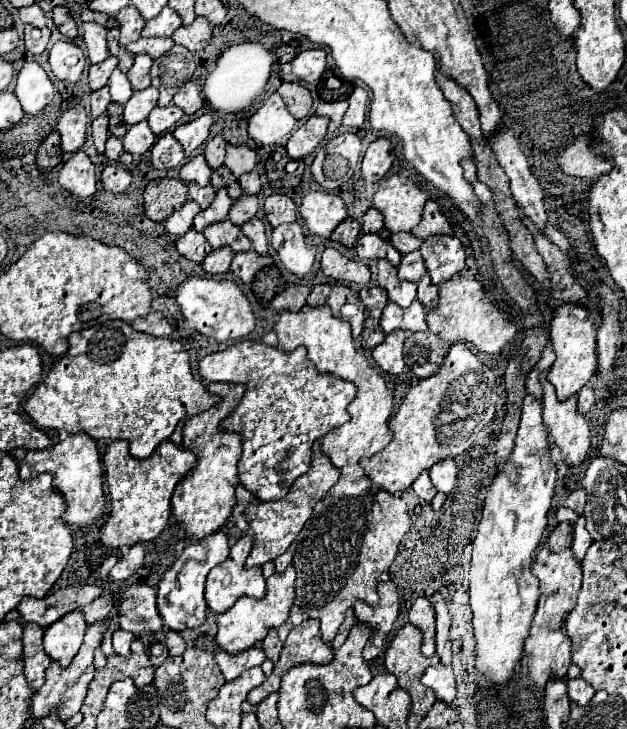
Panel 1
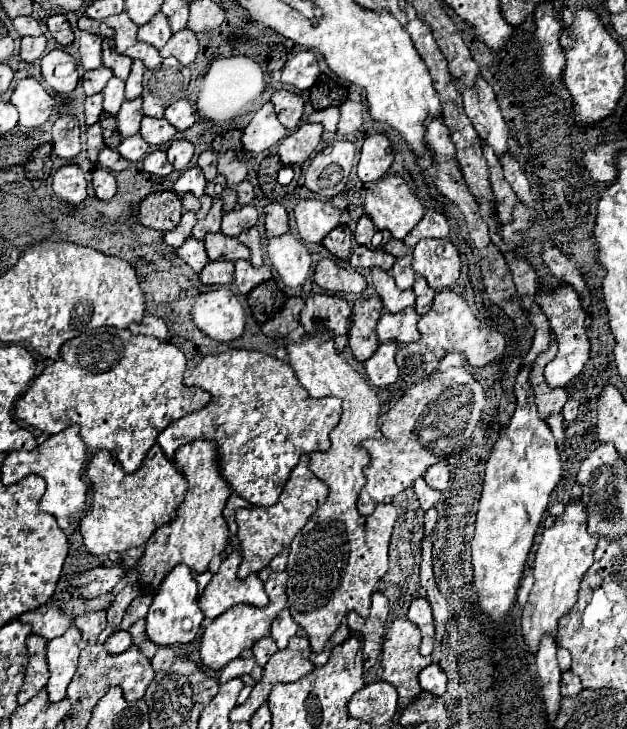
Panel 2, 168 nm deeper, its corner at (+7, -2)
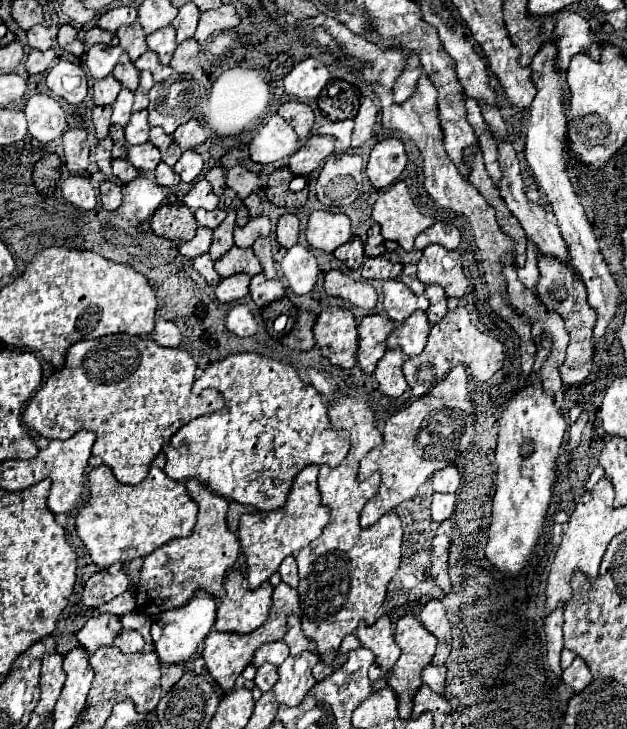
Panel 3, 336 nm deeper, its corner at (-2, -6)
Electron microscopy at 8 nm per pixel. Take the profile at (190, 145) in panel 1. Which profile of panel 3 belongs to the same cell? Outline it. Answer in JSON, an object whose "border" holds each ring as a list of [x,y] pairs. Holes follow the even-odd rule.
{"border":[[[187,150],[179,158],[179,162],[173,166],[173,170],[179,174],[183,182],[193,182],[203,170],[203,160],[195,150]]]}

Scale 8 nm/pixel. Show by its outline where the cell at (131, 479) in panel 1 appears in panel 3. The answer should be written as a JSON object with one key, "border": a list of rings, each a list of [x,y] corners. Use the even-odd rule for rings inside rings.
{"border":[[[165,454],[153,462],[141,484],[127,486],[113,478],[111,468],[99,466],[87,474],[87,502],[75,518],[77,536],[85,544],[93,564],[109,568],[111,564],[127,564],[133,558],[145,558],[159,546],[175,538],[185,538],[197,522],[197,504],[189,498],[185,484],[171,480],[165,472]]]}

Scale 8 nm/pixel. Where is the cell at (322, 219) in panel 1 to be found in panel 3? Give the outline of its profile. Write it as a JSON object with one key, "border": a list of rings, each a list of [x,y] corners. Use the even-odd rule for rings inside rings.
{"border":[[[315,210],[309,216],[305,230],[309,246],[325,252],[335,252],[351,238],[351,222],[345,214],[333,214],[327,210]]]}

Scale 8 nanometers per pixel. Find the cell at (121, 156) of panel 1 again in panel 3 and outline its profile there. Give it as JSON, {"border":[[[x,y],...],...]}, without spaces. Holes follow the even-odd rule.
{"border":[[[113,160],[111,166],[113,166],[113,176],[117,180],[121,180],[123,184],[131,182],[131,180],[135,180],[139,176],[139,170],[129,160]]]}

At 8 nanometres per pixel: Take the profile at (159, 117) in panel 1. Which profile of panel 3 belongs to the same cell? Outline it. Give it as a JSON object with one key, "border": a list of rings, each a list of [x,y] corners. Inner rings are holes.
{"border":[[[151,128],[151,144],[161,150],[163,162],[167,166],[173,166],[183,154],[183,150],[175,144],[175,140],[169,134],[165,134],[161,128]]]}

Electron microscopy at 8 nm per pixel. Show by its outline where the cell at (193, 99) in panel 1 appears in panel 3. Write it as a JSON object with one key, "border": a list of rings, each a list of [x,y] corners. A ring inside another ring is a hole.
{"border":[[[189,120],[185,126],[179,126],[179,128],[175,130],[173,140],[175,140],[183,150],[189,150],[189,148],[195,148],[195,146],[203,144],[209,136],[211,136],[211,132],[207,132],[207,128],[199,124],[199,120]]]}

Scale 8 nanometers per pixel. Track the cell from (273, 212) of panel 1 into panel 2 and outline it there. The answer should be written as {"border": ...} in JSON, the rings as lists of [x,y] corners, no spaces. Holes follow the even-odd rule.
{"border":[[[274,202],[264,208],[264,226],[266,226],[266,236],[274,238],[280,234],[288,232],[288,212],[282,204]]]}

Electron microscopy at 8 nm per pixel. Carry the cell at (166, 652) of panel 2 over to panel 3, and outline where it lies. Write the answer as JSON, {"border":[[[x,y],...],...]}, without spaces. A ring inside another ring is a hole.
{"border":[[[183,664],[177,666],[163,666],[163,678],[161,678],[161,686],[165,692],[171,690],[171,686],[175,686],[179,682],[179,678],[183,676]]]}

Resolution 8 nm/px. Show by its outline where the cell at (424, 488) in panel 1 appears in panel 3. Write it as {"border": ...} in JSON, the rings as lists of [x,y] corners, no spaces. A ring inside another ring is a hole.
{"border":[[[433,494],[433,504],[431,504],[431,514],[435,522],[443,522],[453,514],[455,506],[455,494]]]}

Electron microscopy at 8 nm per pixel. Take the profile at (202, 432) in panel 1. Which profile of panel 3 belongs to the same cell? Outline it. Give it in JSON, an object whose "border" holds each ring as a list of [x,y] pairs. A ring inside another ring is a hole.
{"border":[[[195,478],[185,482],[185,486],[189,496],[199,506],[197,524],[189,538],[171,540],[169,544],[157,548],[153,554],[145,558],[137,590],[133,592],[137,604],[135,610],[145,616],[155,616],[165,610],[181,608],[197,590],[205,590],[213,598],[223,600],[225,590],[221,582],[241,552],[237,536],[227,530],[227,522],[225,522],[229,500],[213,494],[205,484],[201,486],[201,482]]]}

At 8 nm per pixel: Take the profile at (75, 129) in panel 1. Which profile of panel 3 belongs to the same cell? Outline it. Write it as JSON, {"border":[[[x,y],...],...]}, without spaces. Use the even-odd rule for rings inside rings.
{"border":[[[81,128],[67,130],[63,134],[63,152],[65,152],[65,166],[73,174],[83,174],[89,166],[89,146],[87,146],[87,132]]]}

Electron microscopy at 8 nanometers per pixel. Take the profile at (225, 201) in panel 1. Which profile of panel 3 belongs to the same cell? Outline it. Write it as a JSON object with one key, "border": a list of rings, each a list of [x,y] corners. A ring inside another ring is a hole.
{"border":[[[229,210],[225,222],[219,224],[213,232],[213,244],[209,250],[213,260],[219,260],[233,246],[233,228],[235,228],[235,210]]]}

